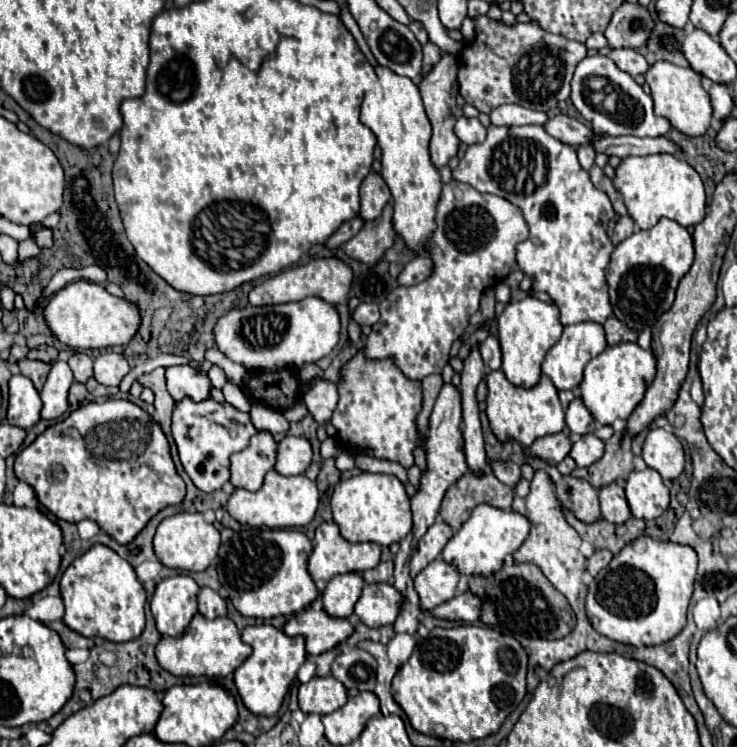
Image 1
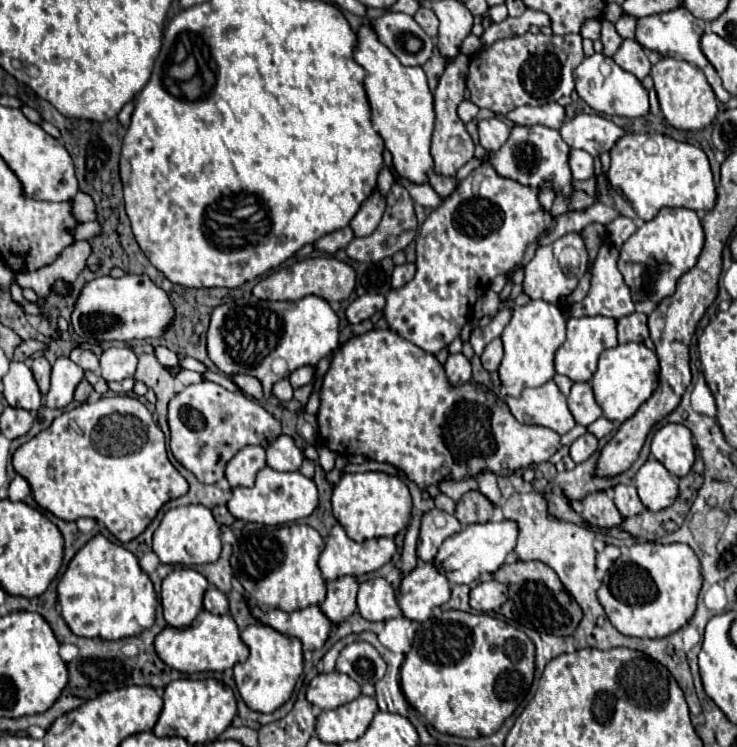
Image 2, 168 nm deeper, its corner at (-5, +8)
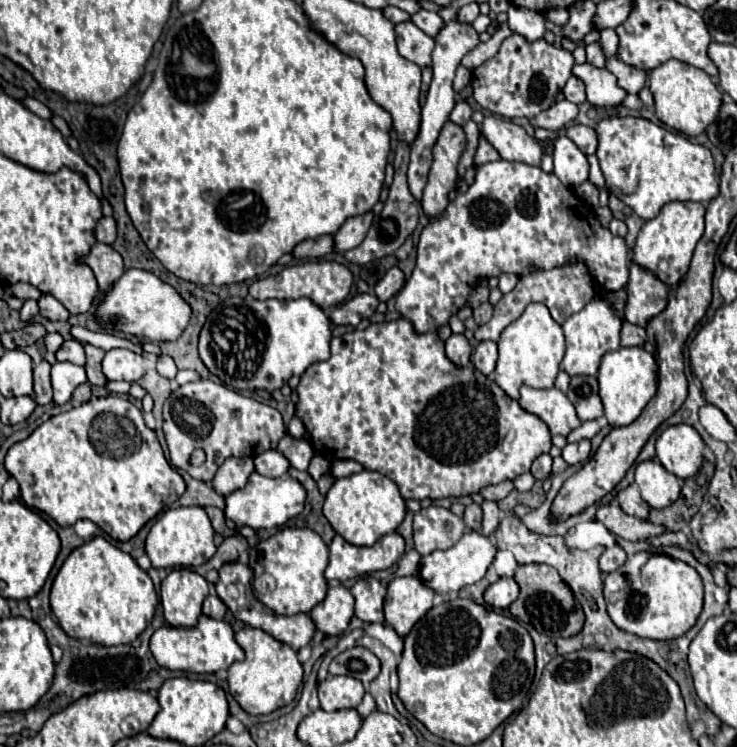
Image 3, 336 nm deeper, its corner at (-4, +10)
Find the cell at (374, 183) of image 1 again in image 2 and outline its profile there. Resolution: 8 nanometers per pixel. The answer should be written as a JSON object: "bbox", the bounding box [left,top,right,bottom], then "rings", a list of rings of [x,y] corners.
{"bbox":[349,190,385,238],"rings":[[[375,190],[361,206],[361,210],[355,214],[355,218],[349,222],[353,234],[357,238],[363,238],[367,234],[371,234],[371,230],[375,230],[375,226],[379,224],[379,218],[383,216],[385,210],[385,198]]]}

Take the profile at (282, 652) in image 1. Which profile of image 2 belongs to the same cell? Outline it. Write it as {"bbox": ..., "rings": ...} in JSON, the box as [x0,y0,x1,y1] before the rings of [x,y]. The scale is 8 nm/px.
{"bbox":[233,624,303,712],"rings":[[[253,624],[241,632],[241,640],[249,646],[249,658],[233,666],[235,686],[243,698],[243,702],[257,712],[275,712],[283,706],[295,688],[297,678],[303,672],[303,650],[297,638],[283,636],[281,632],[265,626]]]}

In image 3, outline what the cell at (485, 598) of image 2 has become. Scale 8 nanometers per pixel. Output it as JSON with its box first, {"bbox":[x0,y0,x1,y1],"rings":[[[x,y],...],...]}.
{"bbox":[484,578,518,610],"rings":[[[500,578],[494,584],[490,584],[484,592],[486,604],[502,610],[506,610],[516,598],[518,598],[518,584],[514,582],[514,578]]]}

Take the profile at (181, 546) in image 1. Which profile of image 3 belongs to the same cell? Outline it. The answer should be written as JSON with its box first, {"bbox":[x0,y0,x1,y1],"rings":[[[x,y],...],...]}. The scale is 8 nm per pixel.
{"bbox":[146,508,216,568],"rings":[[[170,508],[162,512],[146,538],[146,554],[156,568],[188,568],[208,562],[216,552],[214,528],[204,508]]]}

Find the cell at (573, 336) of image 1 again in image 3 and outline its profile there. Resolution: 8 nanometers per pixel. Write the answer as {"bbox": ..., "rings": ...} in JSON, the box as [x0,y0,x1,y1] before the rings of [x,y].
{"bbox":[560,298,622,376],"rings":[[[596,298],[588,302],[578,314],[572,314],[562,324],[564,336],[566,336],[566,354],[560,364],[560,370],[564,370],[570,376],[578,376],[578,374],[594,376],[598,372],[600,358],[606,352],[620,348],[620,326],[622,326],[622,320],[610,310],[610,306],[604,300]]]}

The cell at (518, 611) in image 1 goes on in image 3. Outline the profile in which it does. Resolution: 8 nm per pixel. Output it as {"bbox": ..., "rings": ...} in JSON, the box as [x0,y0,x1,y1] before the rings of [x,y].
{"bbox":[508,564,584,638],"rings":[[[548,564],[518,566],[514,580],[520,586],[520,596],[508,610],[516,620],[534,624],[534,628],[540,634],[546,634],[552,638],[558,638],[558,636],[570,638],[582,630],[582,624],[584,624],[582,606],[576,602],[572,590],[568,588],[568,584],[560,578],[560,574],[552,566],[548,566]]]}

